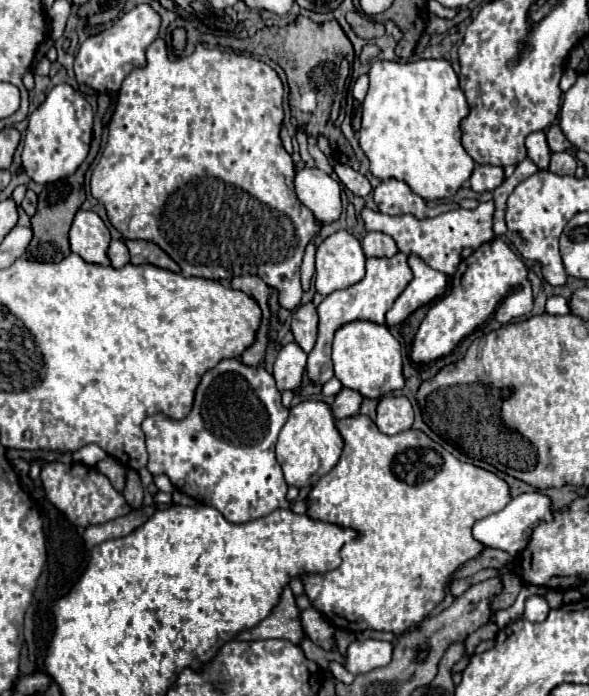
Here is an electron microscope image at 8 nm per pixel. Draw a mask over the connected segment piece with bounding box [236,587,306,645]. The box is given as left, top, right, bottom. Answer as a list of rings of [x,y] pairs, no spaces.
[[[284,587],[284,593],[280,597],[280,603],[274,607],[274,611],[256,627],[246,629],[236,635],[240,641],[258,641],[258,639],[288,639],[292,643],[302,643],[302,621],[298,621],[298,613],[302,613],[296,605],[294,593],[290,587]]]

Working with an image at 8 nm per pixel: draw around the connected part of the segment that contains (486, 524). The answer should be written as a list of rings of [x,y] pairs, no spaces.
[[[532,491],[532,493],[522,493],[518,497],[514,497],[502,511],[488,515],[480,521],[476,521],[472,533],[474,539],[478,539],[484,547],[494,547],[494,549],[502,549],[506,553],[510,553],[512,557],[520,555],[522,549],[526,549],[526,545],[530,543],[532,537],[532,529],[542,523],[542,521],[550,521],[552,519],[552,499],[540,491]]]

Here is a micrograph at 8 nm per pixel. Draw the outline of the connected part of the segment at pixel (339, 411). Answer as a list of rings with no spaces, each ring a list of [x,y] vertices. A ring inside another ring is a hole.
[[[342,389],[334,403],[332,403],[332,409],[334,409],[334,417],[336,419],[344,419],[344,417],[350,417],[350,415],[356,415],[360,411],[360,403],[362,403],[362,395],[354,389]]]

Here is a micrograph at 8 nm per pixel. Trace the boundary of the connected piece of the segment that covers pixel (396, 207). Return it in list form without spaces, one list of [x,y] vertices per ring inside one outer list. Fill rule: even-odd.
[[[396,179],[382,181],[374,189],[372,195],[374,195],[374,201],[376,201],[378,209],[382,213],[386,213],[386,215],[410,213],[410,215],[414,215],[418,219],[428,219],[428,217],[436,217],[440,213],[454,211],[454,209],[460,207],[458,203],[430,205],[422,197],[418,197],[416,193],[412,193],[412,189],[404,181],[396,181]]]

